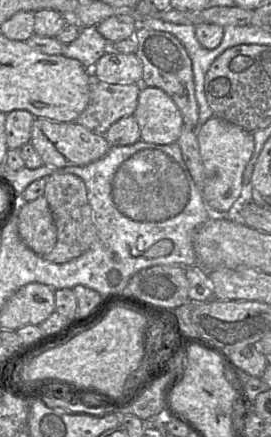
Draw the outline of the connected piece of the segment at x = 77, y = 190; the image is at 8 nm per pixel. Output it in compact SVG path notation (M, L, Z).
M53 173L46 177L43 197L48 202L57 231L54 248L43 255L43 258L60 264L79 257L92 246L97 237L97 229L84 182L74 174Z

